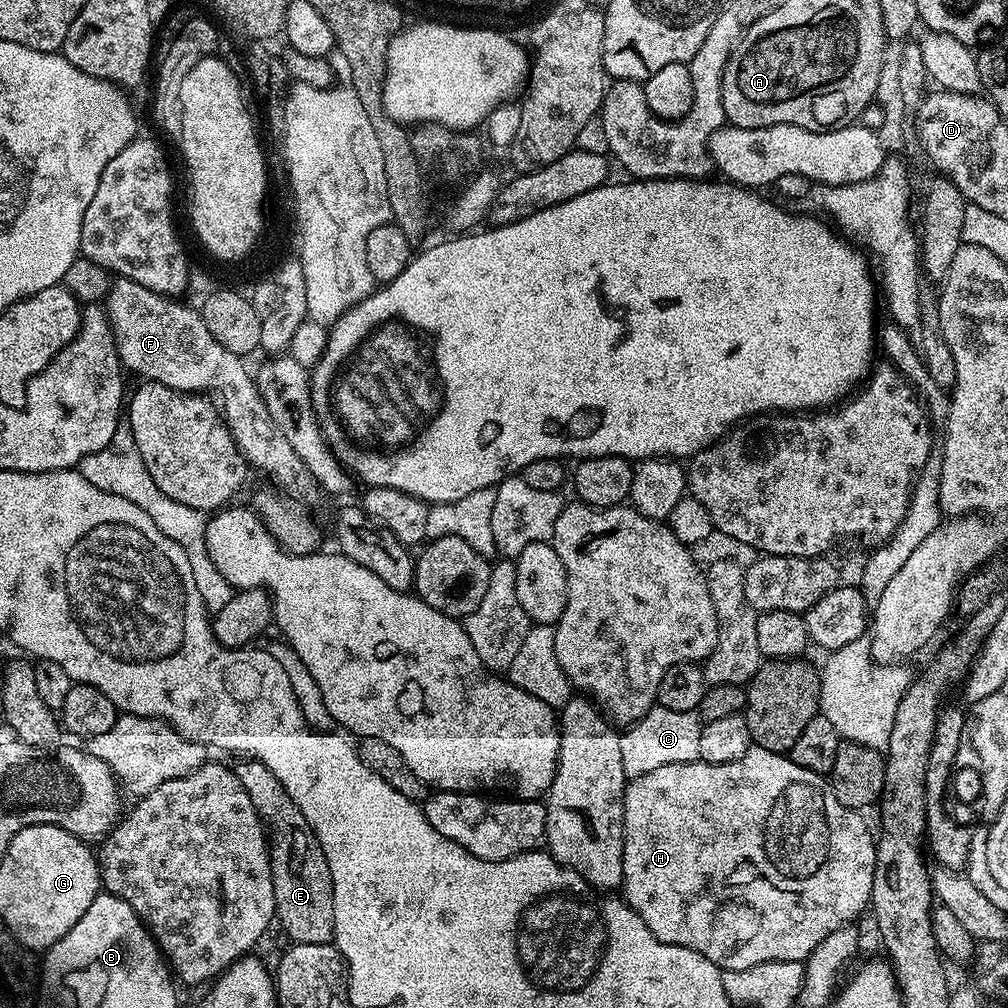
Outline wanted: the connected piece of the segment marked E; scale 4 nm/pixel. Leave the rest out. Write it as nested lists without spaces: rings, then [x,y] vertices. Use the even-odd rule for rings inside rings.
[[[247,758],[235,765],[236,777],[242,782],[250,802],[260,811],[270,837],[270,866],[274,878],[276,920],[284,927],[292,944],[330,944],[334,940],[334,894],[326,854],[310,826],[306,814],[286,794],[282,782],[262,766]]]

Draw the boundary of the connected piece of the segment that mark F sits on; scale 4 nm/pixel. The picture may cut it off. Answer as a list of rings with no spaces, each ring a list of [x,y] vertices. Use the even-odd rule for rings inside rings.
[[[113,279],[112,288],[108,291],[106,311],[116,349],[120,351],[121,365],[129,373],[137,372],[138,375],[144,376],[140,378],[153,384],[161,384],[179,392],[207,394],[214,398],[220,415],[232,431],[234,442],[249,465],[255,471],[257,468],[260,472],[266,472],[270,479],[277,480],[280,484],[294,483],[300,475],[305,475],[304,463],[298,458],[298,454],[294,454],[290,442],[286,442],[286,438],[277,430],[276,423],[270,418],[250,368],[248,372],[247,366],[244,365],[245,361],[230,350],[226,350],[226,346],[222,346],[222,342],[218,342],[214,334],[206,330],[204,317],[197,309],[195,312],[194,309],[180,303],[184,302],[170,296],[159,296],[157,292],[146,290],[146,286],[133,280]]]

